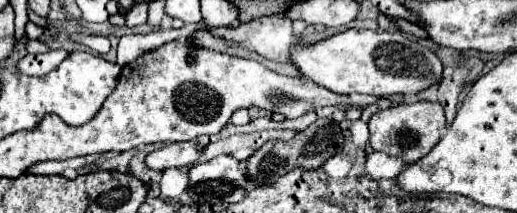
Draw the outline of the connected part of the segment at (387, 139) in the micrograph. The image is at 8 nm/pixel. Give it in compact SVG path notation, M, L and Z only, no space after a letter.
M416 101L416 103L402 103L372 115L368 129L370 129L370 145L374 151L384 151L388 155L400 155L406 163L414 163L422 159L440 139L440 129L444 127L444 107L440 103Z

